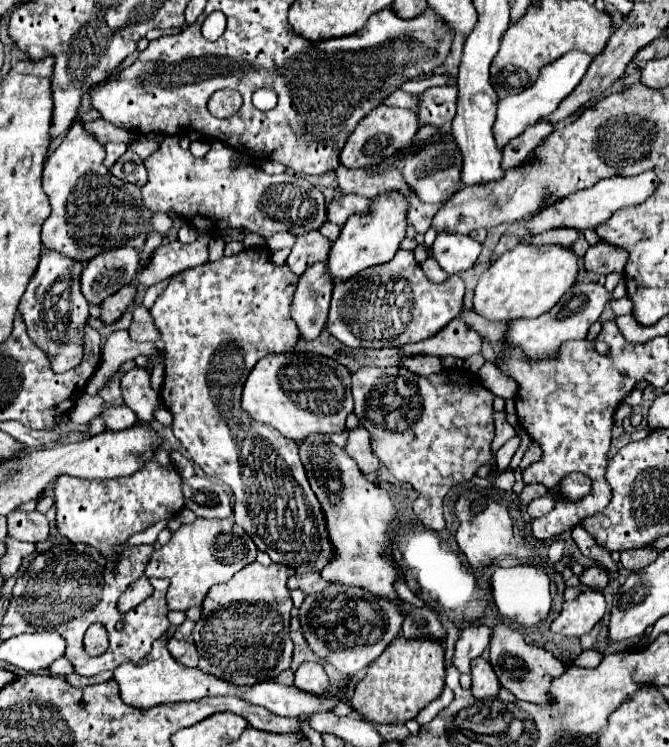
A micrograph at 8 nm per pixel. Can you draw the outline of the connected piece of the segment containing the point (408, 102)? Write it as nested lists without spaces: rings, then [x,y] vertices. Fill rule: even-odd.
[[[396,90],[396,92],[392,92],[388,98],[384,98],[384,104],[388,104],[388,106],[400,106],[400,108],[410,108],[410,110],[414,110],[414,106],[416,106],[416,96],[412,96],[412,94],[406,94],[406,92],[402,92],[402,90]]]

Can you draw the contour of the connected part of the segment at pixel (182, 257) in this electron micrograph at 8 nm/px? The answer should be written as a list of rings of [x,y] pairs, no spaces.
[[[198,230],[198,238],[192,244],[182,244],[180,240],[160,244],[146,266],[142,266],[136,274],[140,286],[150,288],[176,272],[182,272],[192,266],[200,266],[208,262],[208,242],[210,234]]]

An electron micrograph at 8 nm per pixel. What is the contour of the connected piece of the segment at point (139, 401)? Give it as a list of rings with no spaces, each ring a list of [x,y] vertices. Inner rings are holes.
[[[134,366],[122,376],[120,386],[126,406],[134,410],[140,420],[150,422],[154,408],[158,404],[158,392],[150,388],[150,372],[146,368]]]

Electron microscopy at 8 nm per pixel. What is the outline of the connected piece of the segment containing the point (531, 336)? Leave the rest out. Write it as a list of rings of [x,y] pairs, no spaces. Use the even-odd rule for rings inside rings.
[[[624,280],[612,292],[608,292],[598,282],[588,282],[588,284],[578,282],[570,288],[570,292],[550,312],[544,312],[542,316],[536,316],[536,318],[510,322],[508,324],[508,338],[504,340],[502,346],[520,346],[526,352],[526,358],[532,358],[532,360],[552,358],[552,356],[556,356],[556,348],[560,348],[562,342],[586,338],[588,328],[600,318],[606,302],[626,296],[628,296],[628,292]]]

